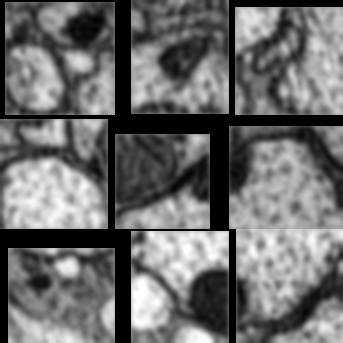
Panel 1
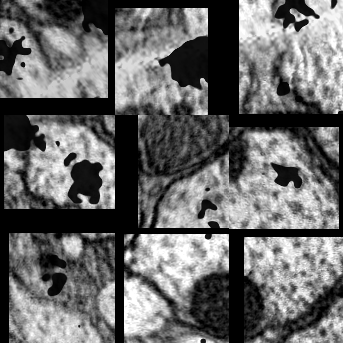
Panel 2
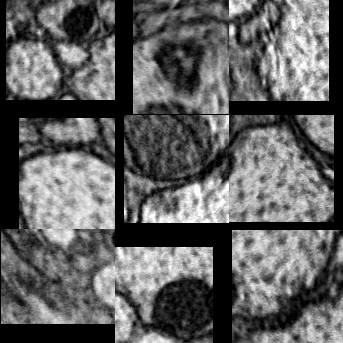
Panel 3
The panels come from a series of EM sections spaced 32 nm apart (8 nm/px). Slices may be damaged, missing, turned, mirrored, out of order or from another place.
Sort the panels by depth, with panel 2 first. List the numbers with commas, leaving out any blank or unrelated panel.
2, 1, 3

